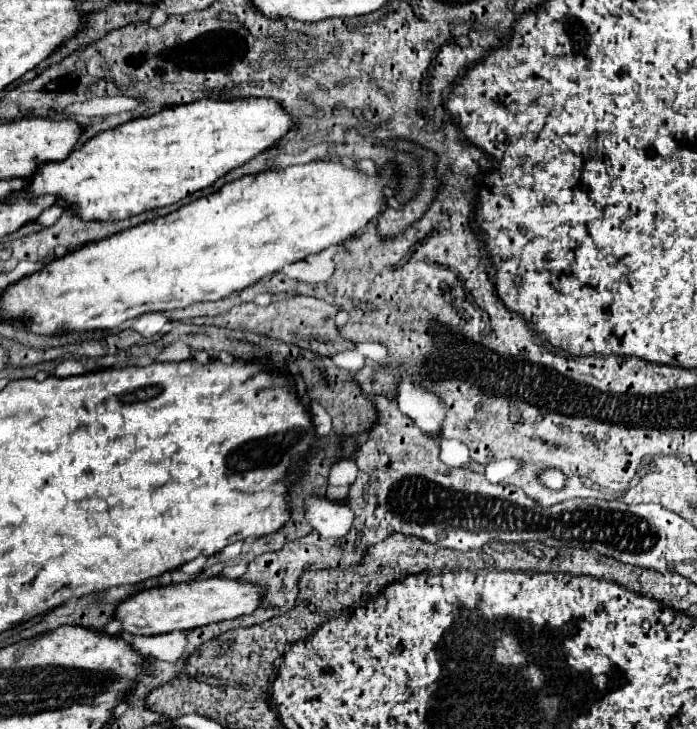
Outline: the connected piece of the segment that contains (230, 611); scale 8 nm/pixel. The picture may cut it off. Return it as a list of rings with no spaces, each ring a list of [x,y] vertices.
[[[194,578],[182,584],[168,584],[168,586],[154,586],[146,588],[132,598],[124,600],[116,610],[116,620],[124,626],[124,632],[130,634],[168,634],[174,630],[190,630],[200,628],[204,624],[222,622],[230,618],[240,618],[244,614],[252,614],[256,606],[260,606],[260,598],[264,598],[264,590],[260,586],[252,586],[252,582],[234,580],[234,578]]]

